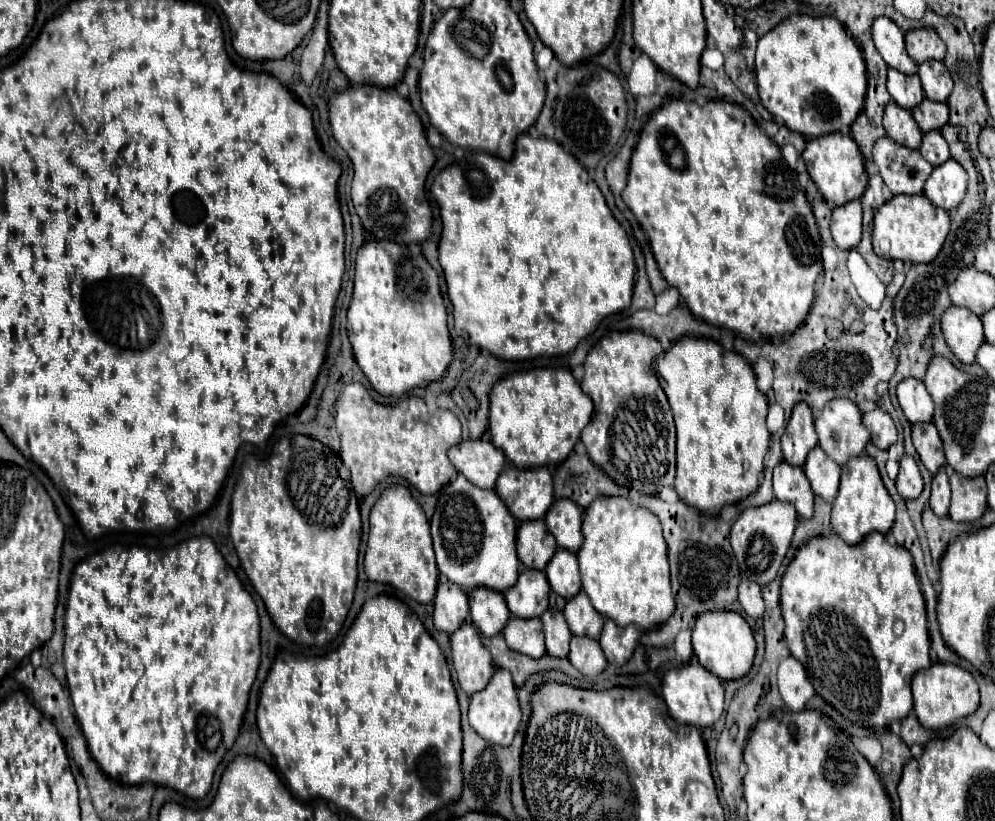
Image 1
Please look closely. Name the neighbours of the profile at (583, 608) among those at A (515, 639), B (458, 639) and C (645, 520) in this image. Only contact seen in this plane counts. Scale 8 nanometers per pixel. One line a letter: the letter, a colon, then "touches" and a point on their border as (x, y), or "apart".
A: apart
B: apart
C: touches (592, 604)

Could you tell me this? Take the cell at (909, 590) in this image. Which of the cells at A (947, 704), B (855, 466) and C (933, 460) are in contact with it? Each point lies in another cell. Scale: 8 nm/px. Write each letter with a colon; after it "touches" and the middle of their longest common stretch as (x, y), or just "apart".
A: touches (911, 682)
B: touches (862, 538)
C: apart

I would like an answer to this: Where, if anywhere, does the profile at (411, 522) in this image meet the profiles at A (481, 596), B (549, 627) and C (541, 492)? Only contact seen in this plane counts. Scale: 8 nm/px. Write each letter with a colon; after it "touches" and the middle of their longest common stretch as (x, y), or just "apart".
A: apart
B: apart
C: apart

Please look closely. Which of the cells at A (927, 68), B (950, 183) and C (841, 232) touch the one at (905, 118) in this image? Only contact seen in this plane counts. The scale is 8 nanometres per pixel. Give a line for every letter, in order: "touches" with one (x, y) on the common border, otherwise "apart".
A: apart
B: apart
C: apart

